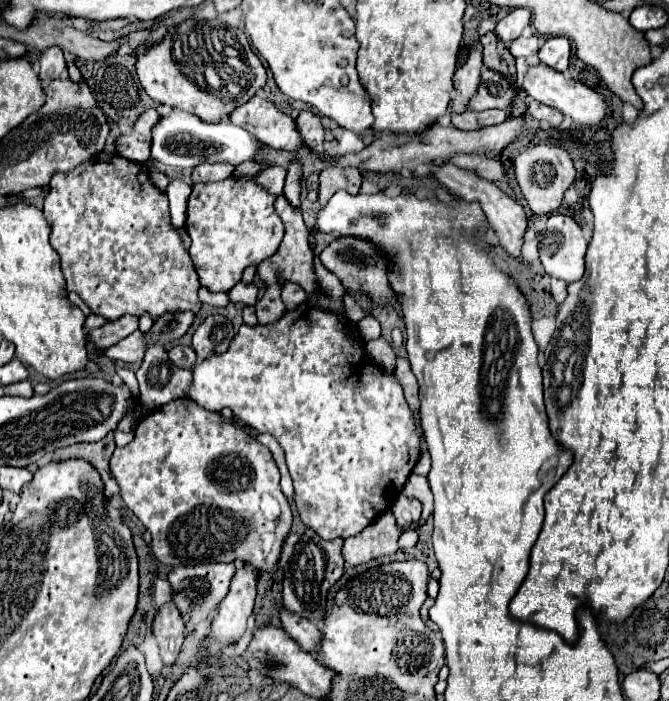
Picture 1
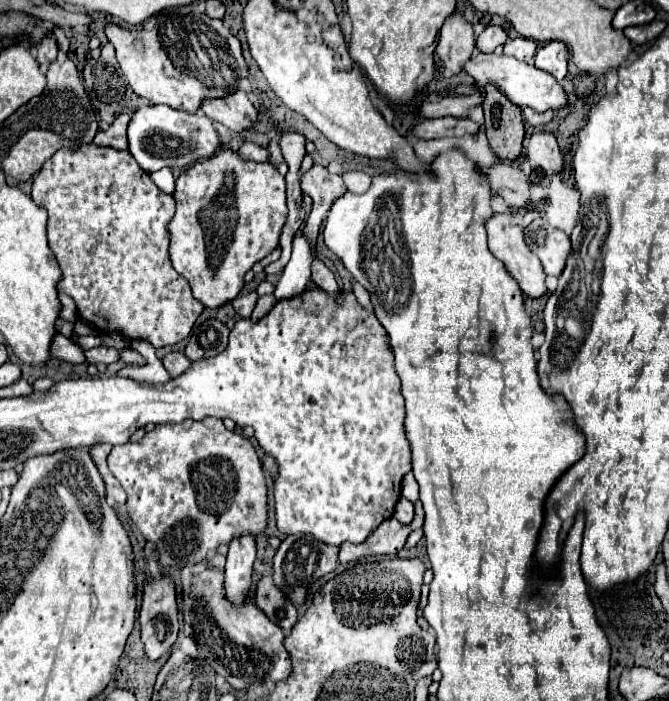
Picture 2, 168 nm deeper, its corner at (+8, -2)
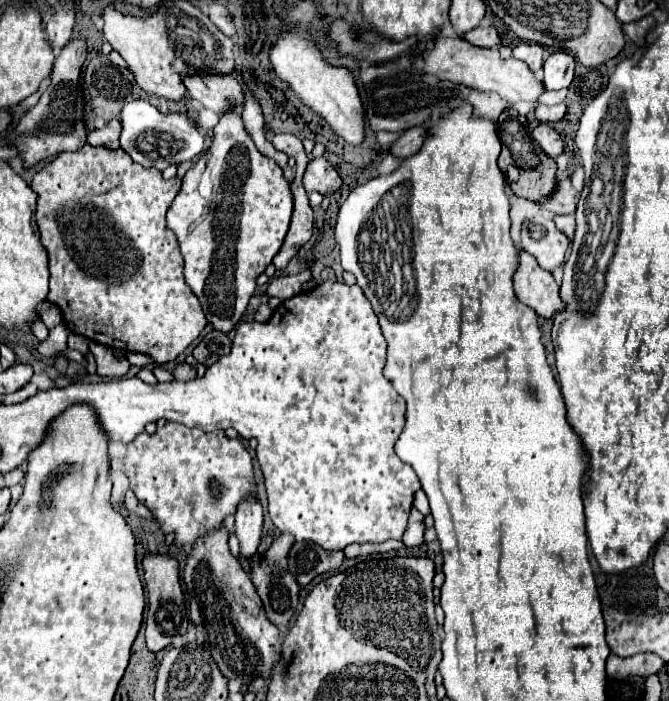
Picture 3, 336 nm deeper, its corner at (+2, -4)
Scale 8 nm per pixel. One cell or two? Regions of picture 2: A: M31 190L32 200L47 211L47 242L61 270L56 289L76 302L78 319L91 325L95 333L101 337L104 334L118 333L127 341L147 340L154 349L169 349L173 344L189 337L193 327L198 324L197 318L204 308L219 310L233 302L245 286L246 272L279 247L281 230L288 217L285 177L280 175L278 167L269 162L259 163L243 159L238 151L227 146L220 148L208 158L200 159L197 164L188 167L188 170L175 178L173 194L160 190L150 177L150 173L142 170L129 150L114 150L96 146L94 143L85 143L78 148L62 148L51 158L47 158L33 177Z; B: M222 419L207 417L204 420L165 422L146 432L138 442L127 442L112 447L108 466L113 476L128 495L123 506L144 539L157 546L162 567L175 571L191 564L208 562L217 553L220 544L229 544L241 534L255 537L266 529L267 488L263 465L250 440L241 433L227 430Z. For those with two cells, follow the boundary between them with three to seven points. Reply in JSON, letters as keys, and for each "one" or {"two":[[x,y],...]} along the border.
{"A":{"two":[[173,194],[174,213],[166,223],[169,259],[189,284],[191,293],[205,307]]},"B":"one"}

